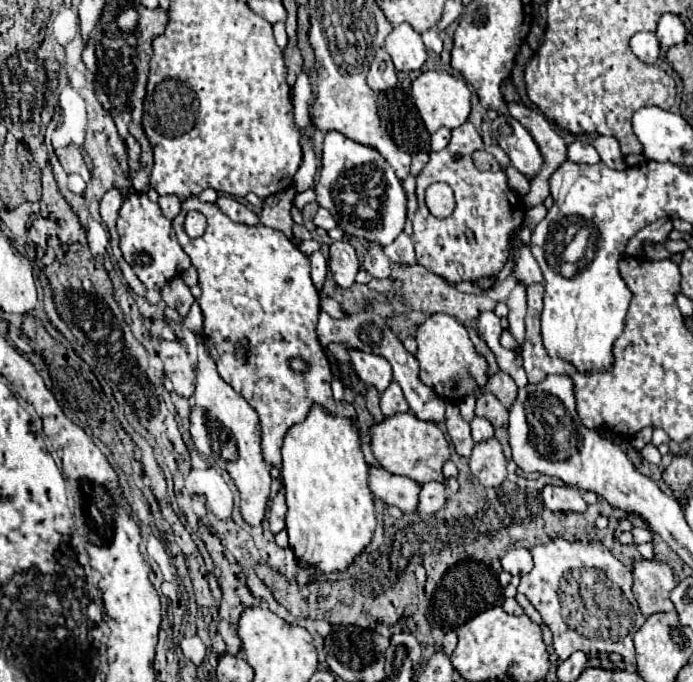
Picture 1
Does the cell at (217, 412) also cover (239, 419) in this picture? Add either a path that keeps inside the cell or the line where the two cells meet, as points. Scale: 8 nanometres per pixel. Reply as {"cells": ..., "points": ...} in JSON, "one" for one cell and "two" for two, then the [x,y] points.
{"cells":"one","points":[[228,418]]}

